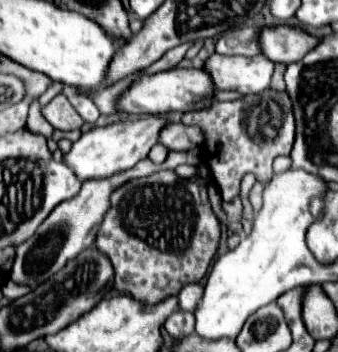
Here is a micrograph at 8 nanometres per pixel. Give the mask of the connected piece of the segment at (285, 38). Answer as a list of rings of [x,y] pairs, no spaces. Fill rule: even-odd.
[[[286,25],[276,27],[264,27],[258,33],[258,49],[264,57],[268,57],[274,63],[294,63],[312,49],[312,45],[318,39]]]

